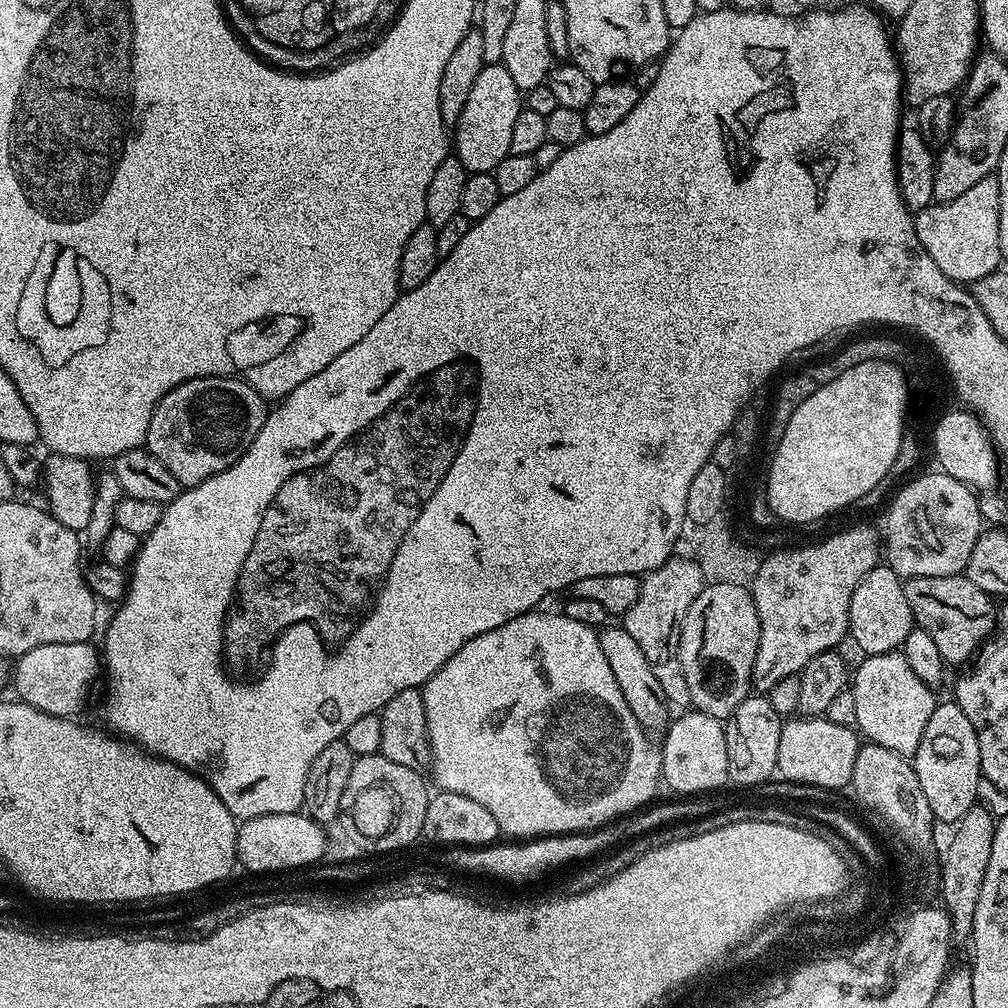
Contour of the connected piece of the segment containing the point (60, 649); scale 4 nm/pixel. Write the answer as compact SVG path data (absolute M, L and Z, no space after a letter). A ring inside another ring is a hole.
M50 642L50 646L34 646L34 650L26 650L26 654L22 654L21 656L15 657L14 663L15 668L12 671L11 678L11 687L14 689L16 687L16 692L18 695L19 703L21 704L29 704L30 706L34 706L38 710L42 710L46 714L54 714L55 716L67 716L69 718L79 717L81 714L80 711L83 710L84 707L88 704L88 695L92 692L92 687L96 684L96 679L101 679L102 676L102 656L98 651L97 645L95 648L95 643L92 642Z

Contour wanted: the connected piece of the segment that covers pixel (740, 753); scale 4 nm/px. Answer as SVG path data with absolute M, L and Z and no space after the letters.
M749 694L724 720L726 734L726 770L729 781L734 785L752 788L764 784L777 775L778 741L782 738L784 720L770 706L767 695Z

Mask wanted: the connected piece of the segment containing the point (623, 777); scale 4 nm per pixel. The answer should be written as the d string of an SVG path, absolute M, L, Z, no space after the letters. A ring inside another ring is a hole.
M533 610L522 614L518 618L510 618L510 622L506 622L506 626L498 626L494 630L490 630L486 634L478 634L478 638L470 638L470 642L466 642L466 646L462 646L462 650L458 650L458 654L454 654L454 658L450 658L440 667L422 686L424 693L424 705L426 706L426 726L428 727L428 741L432 747L432 763L430 765L430 773L436 779L436 788L445 792L453 792L454 794L466 794L466 798L474 798L474 802L481 803L486 806L486 810L490 810L490 814L494 814L494 818L498 818L498 826L501 833L508 838L535 838L548 836L561 836L564 833L583 833L590 832L605 824L611 824L612 821L619 821L621 817L627 816L629 813L635 813L645 806L651 805L654 798L652 795L656 792L656 787L661 787L662 773L660 770L660 748L654 746L650 741L649 733L638 722L638 718L634 718L634 714L630 710L630 706L626 706L626 698L622 698L622 690L618 690L618 681L614 679L614 673L610 670L610 665L606 663L606 654L602 654L602 646L597 629L591 624L583 624L578 622L571 614L559 616L556 612L544 612L545 610Z

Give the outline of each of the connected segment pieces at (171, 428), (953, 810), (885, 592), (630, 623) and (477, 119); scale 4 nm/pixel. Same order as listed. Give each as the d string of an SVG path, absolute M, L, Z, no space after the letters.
M231 376L194 378L174 386L160 399L150 418L144 444L184 488L193 488L214 474L222 474L258 438L270 411L265 397L256 393L245 380Z
M955 702L937 703L934 714L930 714L930 722L926 722L926 730L922 730L922 742L918 742L916 755L910 760L918 778L918 786L922 786L922 794L926 794L926 806L930 806L933 817L947 826L955 825L978 803L976 796L982 785L980 770L980 751L978 750L978 734L974 726L970 726L970 718L962 714Z
M887 563L876 565L858 586L854 586L854 598L850 598L850 614L848 615L848 631L861 653L869 656L897 651L903 645L906 634L914 626L910 602L906 602L904 580Z
M673 558L662 566L647 573L640 581L640 597L630 610L622 617L623 628L638 642L642 654L646 654L646 662L650 662L650 670L654 670L658 683L662 685L662 694L666 694L669 705L676 710L684 710L691 705L690 686L686 686L686 674L682 674L680 661L680 627L686 618L686 610L698 598L698 594L706 587L702 570L695 560Z
M503 63L485 64L474 81L474 90L470 90L470 98L454 125L454 154L462 162L465 170L473 172L495 172L498 162L510 154L510 137L514 131L514 122L518 119L522 107L522 93L518 86L514 86L514 78L510 78L510 70L506 70Z

